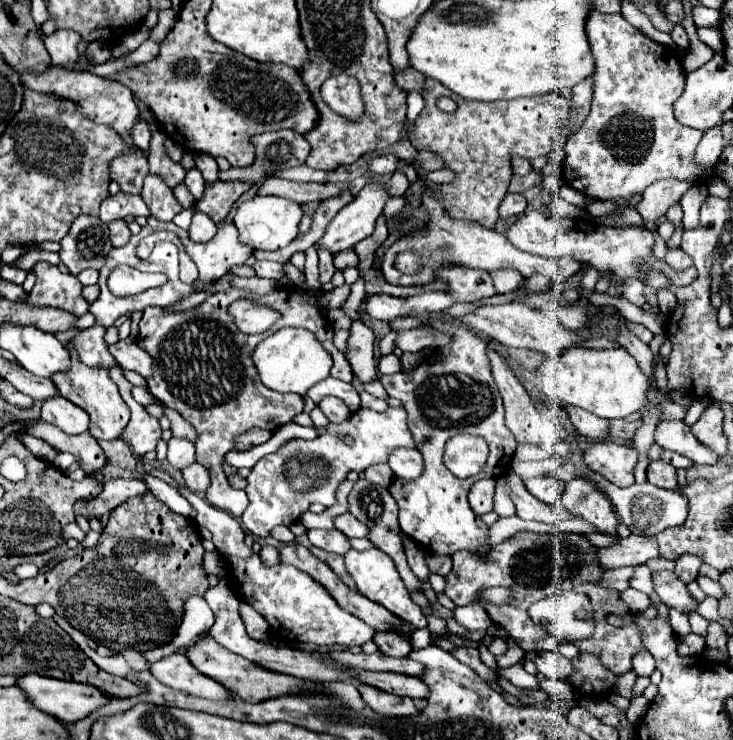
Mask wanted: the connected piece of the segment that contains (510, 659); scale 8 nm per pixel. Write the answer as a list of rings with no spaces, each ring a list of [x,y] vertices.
[[[504,637],[504,641],[508,643],[508,651],[506,651],[504,655],[498,655],[496,661],[498,661],[500,667],[510,667],[510,665],[518,663],[518,661],[524,657],[524,649],[522,649],[522,647],[516,643],[516,639],[512,639],[512,637]]]

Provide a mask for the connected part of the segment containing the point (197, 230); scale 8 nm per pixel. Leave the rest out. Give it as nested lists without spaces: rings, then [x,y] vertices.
[[[194,211],[188,235],[190,235],[192,241],[210,241],[216,235],[216,229],[218,229],[216,223],[208,215],[204,215],[200,211]]]

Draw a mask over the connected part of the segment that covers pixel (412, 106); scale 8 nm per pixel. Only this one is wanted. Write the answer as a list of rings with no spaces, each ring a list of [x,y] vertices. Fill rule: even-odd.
[[[410,91],[406,101],[408,101],[408,119],[406,119],[406,125],[408,125],[408,129],[412,129],[416,117],[420,115],[420,111],[424,107],[424,99],[422,99],[422,95],[418,91]]]

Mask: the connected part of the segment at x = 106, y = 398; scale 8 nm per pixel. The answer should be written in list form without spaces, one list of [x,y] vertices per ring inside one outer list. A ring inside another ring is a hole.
[[[72,343],[66,345],[70,355],[72,355],[72,369],[70,373],[58,373],[58,377],[52,377],[58,393],[72,401],[74,405],[82,407],[88,415],[90,415],[90,427],[88,427],[88,433],[98,439],[98,441],[116,441],[122,431],[126,429],[128,425],[128,419],[130,419],[130,411],[128,407],[124,405],[118,389],[114,383],[110,383],[110,377],[108,377],[108,371],[106,369],[92,369],[92,367],[86,367],[78,361],[76,353],[74,353],[74,347]]]

